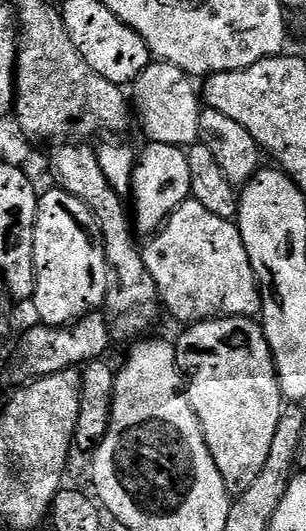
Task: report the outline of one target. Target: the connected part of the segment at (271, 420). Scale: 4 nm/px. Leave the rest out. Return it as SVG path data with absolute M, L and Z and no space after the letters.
M207 318L183 330L186 331L179 336L174 351L186 381L184 393L200 420L208 452L212 452L220 476L224 476L226 489L237 496L264 472L282 415L284 399L270 342L254 318Z

